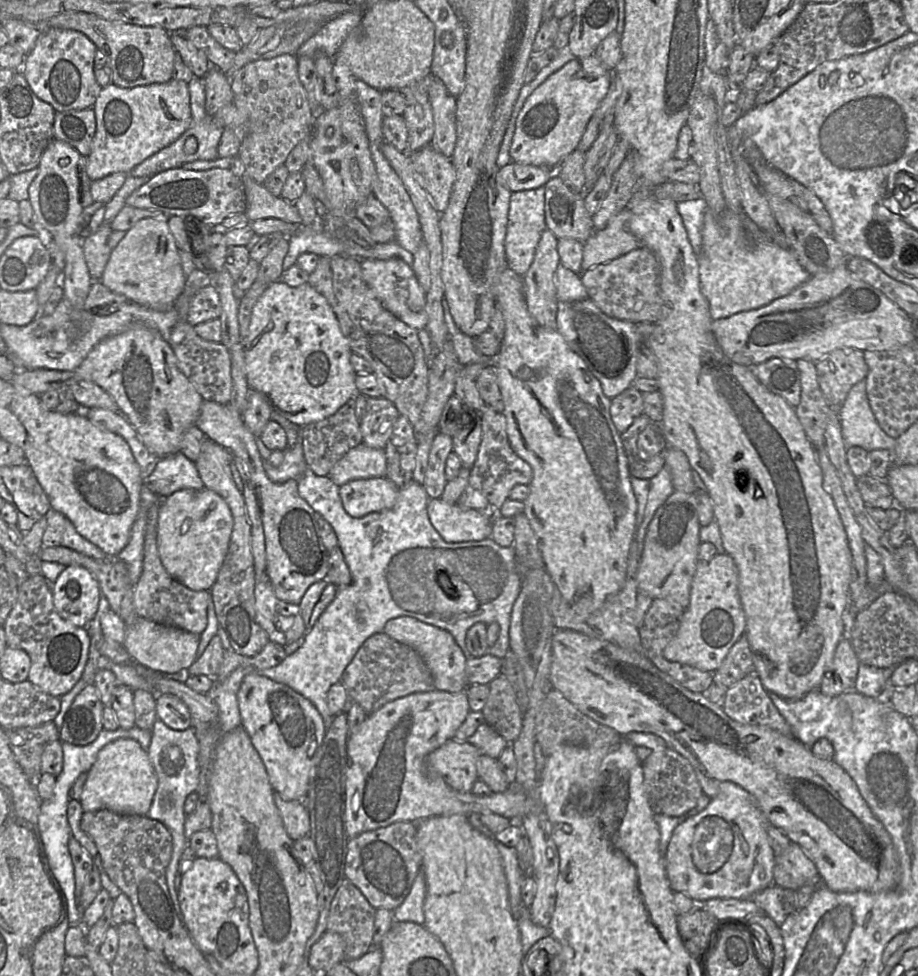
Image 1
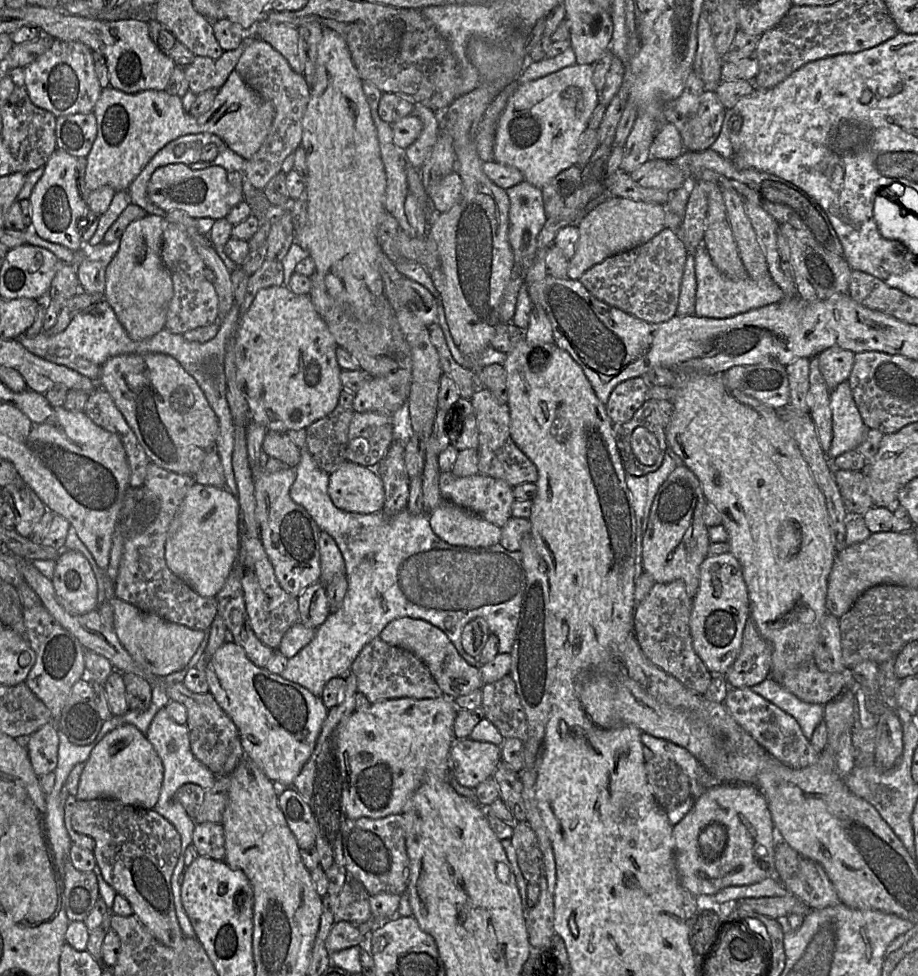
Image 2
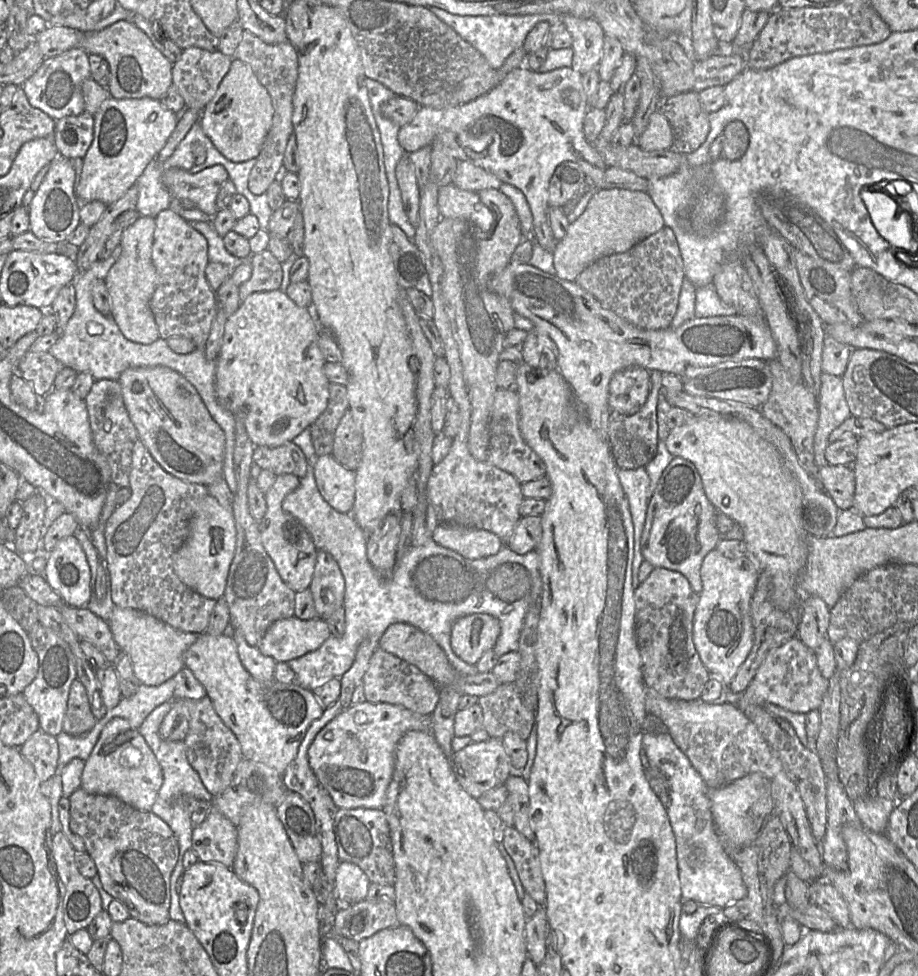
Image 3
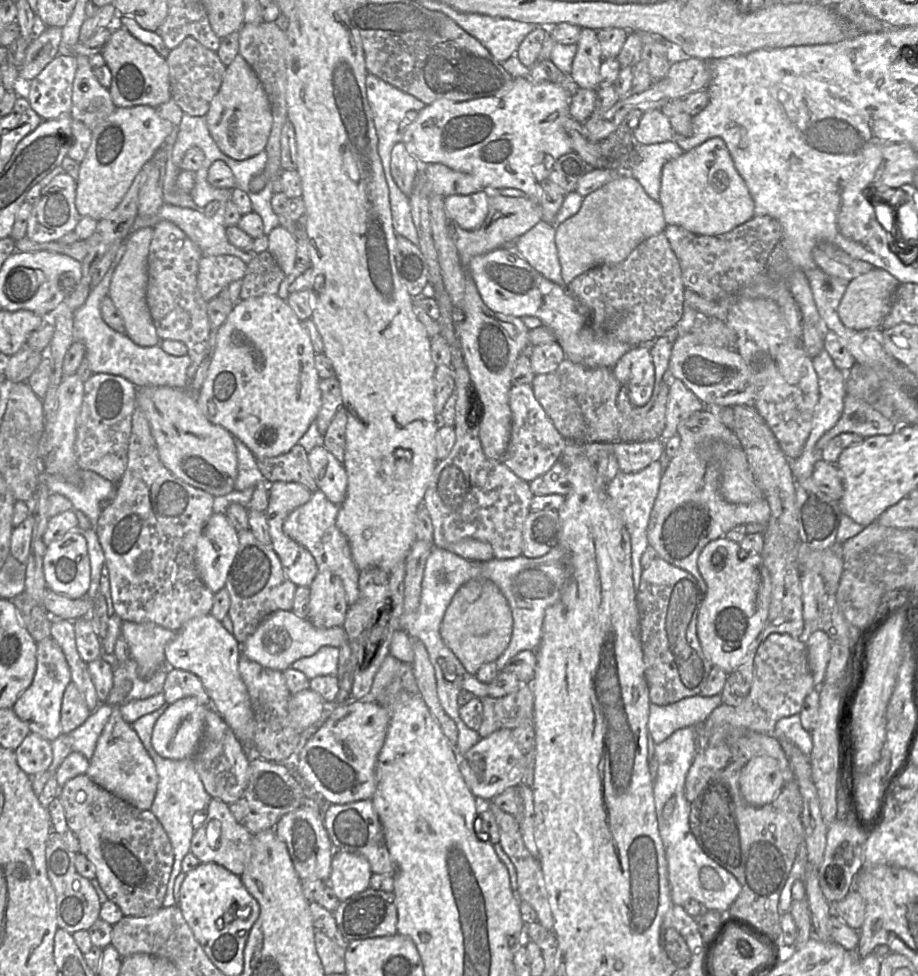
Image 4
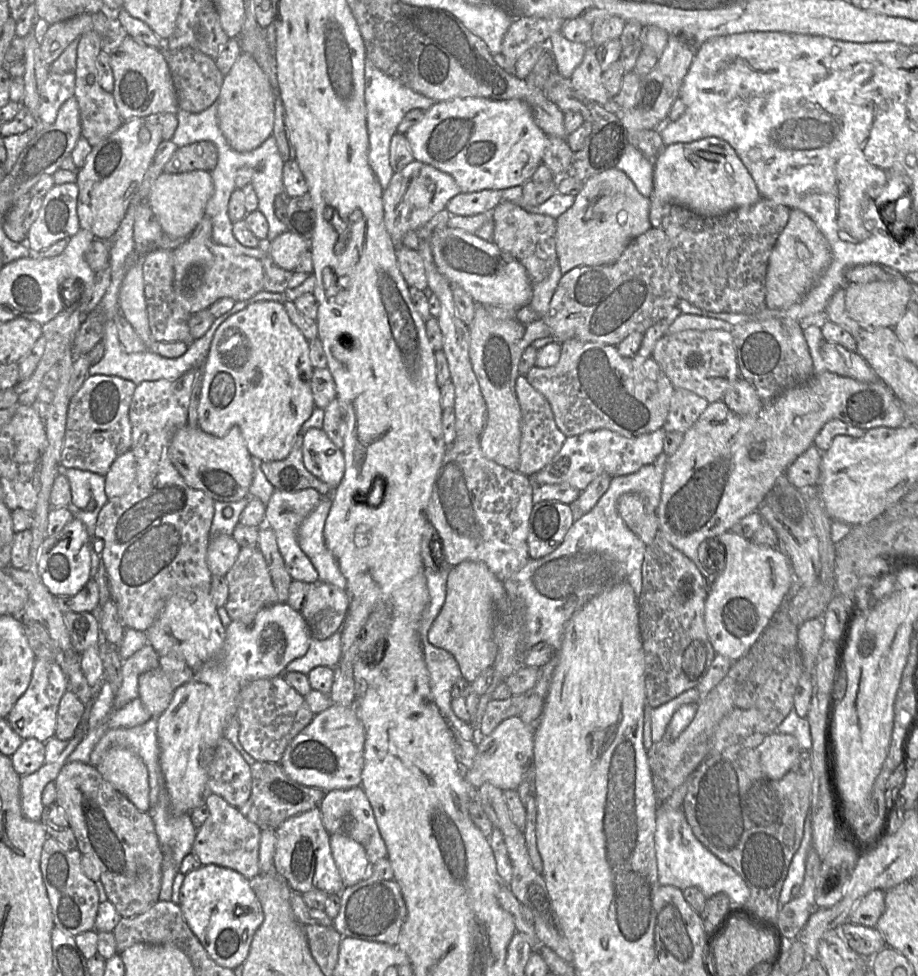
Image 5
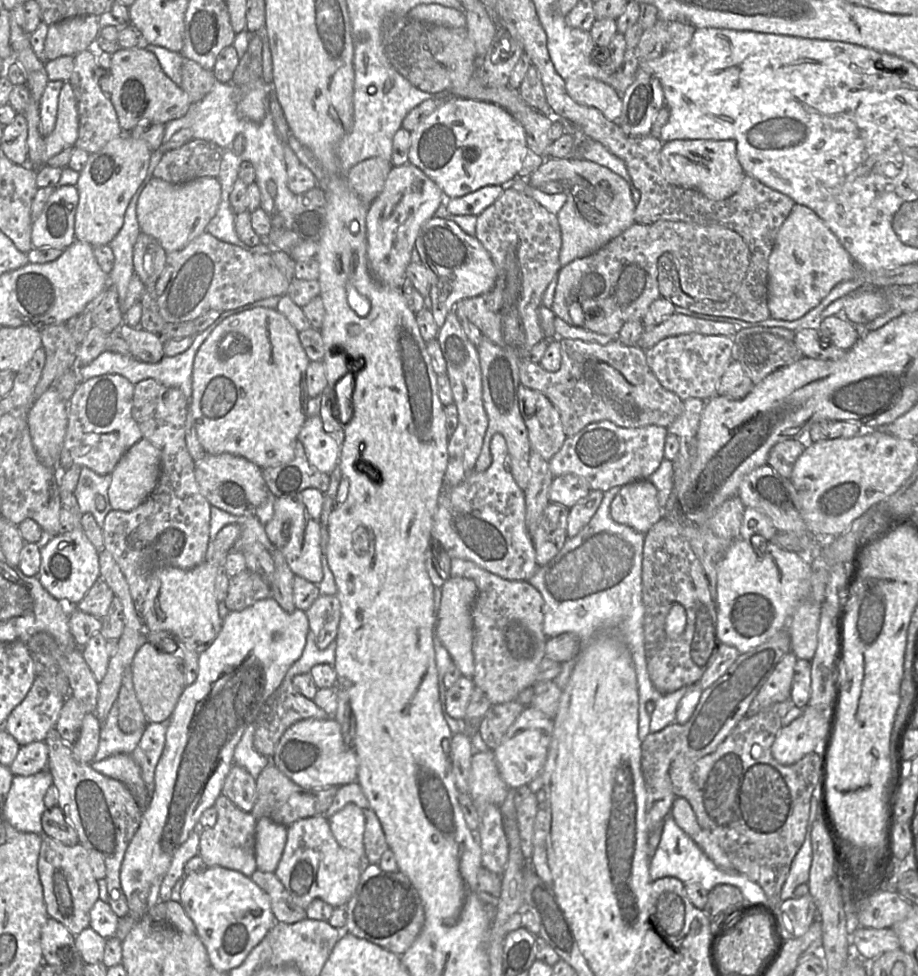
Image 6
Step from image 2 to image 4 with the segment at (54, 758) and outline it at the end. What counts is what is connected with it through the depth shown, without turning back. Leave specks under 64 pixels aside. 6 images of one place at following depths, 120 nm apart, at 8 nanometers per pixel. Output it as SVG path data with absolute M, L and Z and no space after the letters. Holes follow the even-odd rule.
M35 733L24 738L15 755L19 767L31 777L47 771L53 761L51 742Z

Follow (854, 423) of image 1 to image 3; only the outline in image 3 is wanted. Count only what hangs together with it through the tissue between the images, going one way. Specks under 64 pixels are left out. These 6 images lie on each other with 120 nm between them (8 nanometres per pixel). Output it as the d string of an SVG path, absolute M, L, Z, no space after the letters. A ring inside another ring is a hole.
M822 371L818 395L818 413L813 447L815 463L818 467L822 467L827 464L825 450L829 444L829 435L852 415L845 398L841 376Z

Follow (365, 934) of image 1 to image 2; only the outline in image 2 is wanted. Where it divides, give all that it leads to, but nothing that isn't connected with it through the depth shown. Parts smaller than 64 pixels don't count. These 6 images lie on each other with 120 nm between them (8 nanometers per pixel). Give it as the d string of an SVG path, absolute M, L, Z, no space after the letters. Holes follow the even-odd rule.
M348 879L335 903L334 922L363 923L368 921L372 917L369 897L360 883Z

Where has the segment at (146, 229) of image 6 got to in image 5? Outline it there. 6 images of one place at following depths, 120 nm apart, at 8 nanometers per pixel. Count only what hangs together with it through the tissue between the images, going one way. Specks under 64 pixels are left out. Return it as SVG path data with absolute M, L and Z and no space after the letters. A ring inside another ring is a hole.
M195 170L171 174L162 172L153 183L146 201L155 214L162 231L170 238L187 238L205 214L208 200L214 192L211 172Z

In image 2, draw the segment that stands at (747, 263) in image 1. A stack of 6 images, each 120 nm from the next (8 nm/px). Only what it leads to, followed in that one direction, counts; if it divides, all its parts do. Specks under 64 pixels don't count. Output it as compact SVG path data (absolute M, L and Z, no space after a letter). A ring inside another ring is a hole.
M703 243L693 252L693 257L696 278L694 313L699 317L728 318L785 298L783 290L770 274L761 279L748 276L741 280L733 280L724 275L713 263Z

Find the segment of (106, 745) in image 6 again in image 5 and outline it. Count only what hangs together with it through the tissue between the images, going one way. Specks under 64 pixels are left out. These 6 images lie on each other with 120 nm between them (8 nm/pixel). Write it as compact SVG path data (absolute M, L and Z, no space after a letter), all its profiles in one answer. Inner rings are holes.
M108 680L103 681L98 697L92 706L86 736L68 757L67 762L90 762L90 755L100 738L109 729L132 728L151 719L139 698L128 702L120 709L114 709L115 692Z

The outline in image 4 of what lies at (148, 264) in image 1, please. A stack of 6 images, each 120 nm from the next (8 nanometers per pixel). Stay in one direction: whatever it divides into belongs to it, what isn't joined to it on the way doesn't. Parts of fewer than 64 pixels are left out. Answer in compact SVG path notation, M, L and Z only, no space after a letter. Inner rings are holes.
M143 227L131 231L125 240L125 254L112 275L108 291L108 296L123 319L124 333L140 347L153 347L161 342L146 302L147 262L152 237L153 227Z

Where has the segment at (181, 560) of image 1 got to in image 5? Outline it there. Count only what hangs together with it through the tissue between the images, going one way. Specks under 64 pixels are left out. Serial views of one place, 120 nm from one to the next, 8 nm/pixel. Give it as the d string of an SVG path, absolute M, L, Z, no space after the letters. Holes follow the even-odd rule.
M219 534L210 538L206 561L212 575L226 576L234 565L240 551L240 546L233 536Z

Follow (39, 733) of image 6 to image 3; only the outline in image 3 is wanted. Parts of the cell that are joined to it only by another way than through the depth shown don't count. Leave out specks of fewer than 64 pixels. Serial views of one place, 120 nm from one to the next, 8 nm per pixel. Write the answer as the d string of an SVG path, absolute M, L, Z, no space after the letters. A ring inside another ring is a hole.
M40 623L27 634L38 656L38 671L34 680L24 689L23 696L37 714L40 729L56 737L63 731L70 686L77 678L74 656L69 645L58 634Z

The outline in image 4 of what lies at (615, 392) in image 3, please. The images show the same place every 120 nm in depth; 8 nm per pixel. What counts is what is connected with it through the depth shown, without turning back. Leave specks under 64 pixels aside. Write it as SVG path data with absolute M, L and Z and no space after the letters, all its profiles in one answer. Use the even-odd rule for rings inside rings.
M633 346L611 370L621 386L626 388L631 404L643 406L649 401L655 384L649 346Z

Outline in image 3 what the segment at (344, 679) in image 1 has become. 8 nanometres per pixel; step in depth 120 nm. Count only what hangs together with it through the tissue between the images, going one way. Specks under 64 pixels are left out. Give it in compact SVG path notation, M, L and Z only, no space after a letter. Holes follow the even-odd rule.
M380 647L370 658L362 684L366 701L398 705L423 716L430 716L439 700L439 687L427 675Z

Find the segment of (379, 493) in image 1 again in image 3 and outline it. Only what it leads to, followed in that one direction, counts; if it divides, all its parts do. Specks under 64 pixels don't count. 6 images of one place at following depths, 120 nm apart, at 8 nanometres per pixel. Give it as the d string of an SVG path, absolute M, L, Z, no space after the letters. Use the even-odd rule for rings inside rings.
M331 455L317 458L313 468L323 499L336 511L351 514L355 502L355 472L346 469Z

